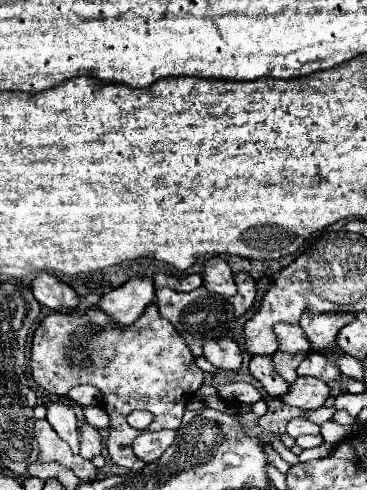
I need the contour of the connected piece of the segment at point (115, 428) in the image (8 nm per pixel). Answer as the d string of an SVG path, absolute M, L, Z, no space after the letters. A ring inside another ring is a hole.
M151 303L147 307L147 311L133 325L127 325L127 327L117 327L109 319L107 313L103 313L101 309L95 309L95 307L85 309L85 311L75 309L73 313L51 313L41 321L41 325L33 333L29 365L31 365L31 377L35 379L35 383L49 393L65 395L65 393L69 393L71 387L81 385L81 383L93 385L103 393L103 409L107 411L107 415L111 419L109 437L107 437L107 453L115 465L127 467L131 471L143 469L145 463L141 459L137 459L131 449L133 439L136 439L141 431L127 425L125 417L135 409L147 409L155 415L155 421L151 423L151 427L145 430L157 432L159 429L177 429L181 423L181 417L185 413L187 399L193 397L195 391L203 385L203 371L195 365L195 357L191 355L191 351L187 351L187 345L183 343L183 337L179 337L175 327L171 327L171 323L167 323L167 319L163 319L159 315L155 303ZM67 347L87 349L89 363L85 365L85 369L77 367L77 365L69 365L67 355L65 355Z

